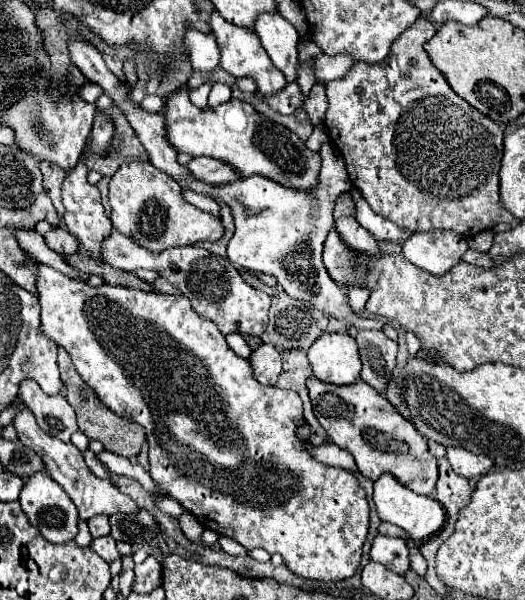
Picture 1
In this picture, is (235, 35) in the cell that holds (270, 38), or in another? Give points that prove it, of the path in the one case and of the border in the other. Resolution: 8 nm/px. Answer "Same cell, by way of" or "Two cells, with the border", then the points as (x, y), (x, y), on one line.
Two cells, with the border (254, 29), (260, 38), (263, 48), (267, 51), (268, 57), (273, 61), (277, 70), (283, 73), (288, 83)

